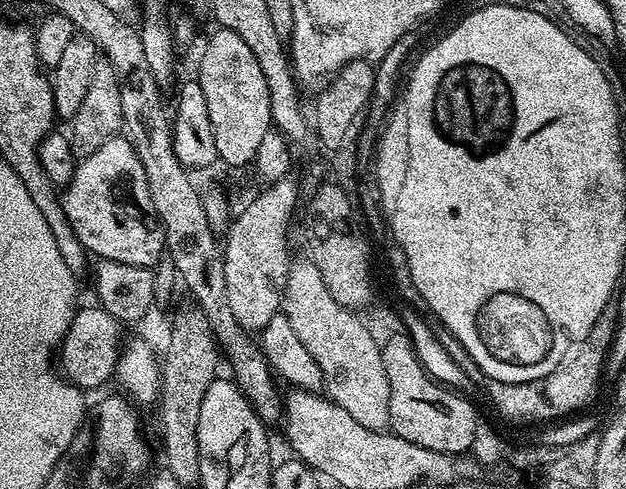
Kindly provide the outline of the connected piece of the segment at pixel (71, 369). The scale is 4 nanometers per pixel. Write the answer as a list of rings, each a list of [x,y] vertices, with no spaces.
[[[102,307],[94,308],[80,308],[76,312],[61,346],[62,370],[72,384],[78,385],[84,391],[99,389],[110,377],[116,376],[121,350],[125,345],[125,340],[123,341],[123,330],[125,329],[120,321]]]

